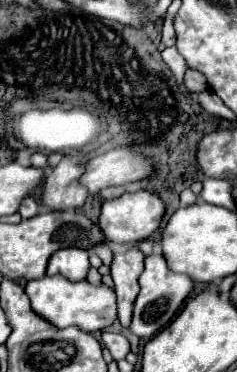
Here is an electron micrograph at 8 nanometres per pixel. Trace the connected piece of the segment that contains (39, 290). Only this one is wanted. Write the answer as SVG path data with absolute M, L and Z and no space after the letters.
M46 275L42 279L30 281L26 285L26 295L30 297L32 311L36 311L36 315L40 315L58 329L76 325L82 331L92 333L110 327L116 319L116 295L106 285L90 285L88 281L72 283L62 275L54 275L54 277Z

